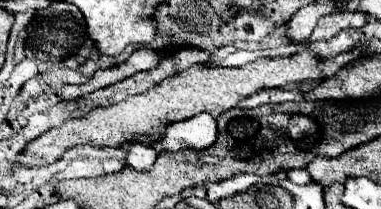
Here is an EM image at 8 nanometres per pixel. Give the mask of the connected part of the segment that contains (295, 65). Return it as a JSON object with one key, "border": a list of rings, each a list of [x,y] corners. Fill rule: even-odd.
{"border":[[[358,44],[350,52],[342,52],[334,58],[318,58],[312,52],[304,50],[288,58],[260,58],[240,68],[212,68],[212,66],[196,64],[194,68],[186,68],[186,72],[180,72],[178,76],[170,76],[162,80],[158,88],[146,90],[144,94],[132,96],[130,100],[124,100],[110,108],[92,110],[84,118],[66,120],[64,124],[50,128],[48,132],[40,134],[24,148],[24,152],[16,158],[16,164],[24,168],[48,166],[60,160],[68,148],[74,148],[80,144],[102,148],[102,146],[122,146],[126,142],[142,142],[146,146],[152,146],[164,136],[168,124],[188,120],[200,112],[208,112],[216,118],[218,114],[238,106],[240,100],[264,88],[280,88],[280,86],[296,84],[304,80],[332,78],[344,64],[360,58],[362,54],[364,54],[364,46]]]}

